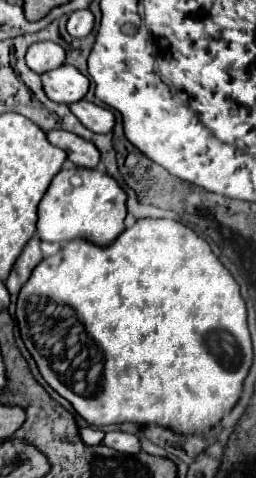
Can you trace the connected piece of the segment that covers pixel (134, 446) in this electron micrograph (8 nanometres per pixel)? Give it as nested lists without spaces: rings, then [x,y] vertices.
[[[120,431],[106,433],[106,437],[104,437],[104,445],[110,447],[110,449],[116,449],[116,451],[122,451],[122,453],[140,453],[140,451],[142,451],[142,447],[140,447],[140,439],[138,439],[136,435],[120,433]]]

